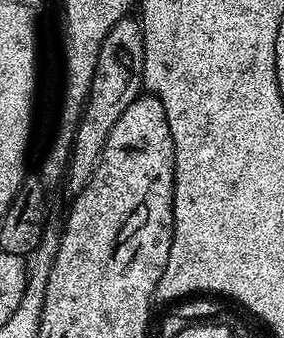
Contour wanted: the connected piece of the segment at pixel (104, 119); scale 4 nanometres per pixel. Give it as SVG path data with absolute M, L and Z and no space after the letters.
M124 17L111 27L110 33L99 46L97 69L91 82L91 92L87 95L87 102L81 112L79 122L73 129L73 146L71 158L67 161L65 184L71 193L78 193L85 189L87 182L93 177L95 166L103 152L105 141L117 125L117 117L129 109L129 105L138 99L144 90L143 62L145 49L143 48L143 28L138 18Z

